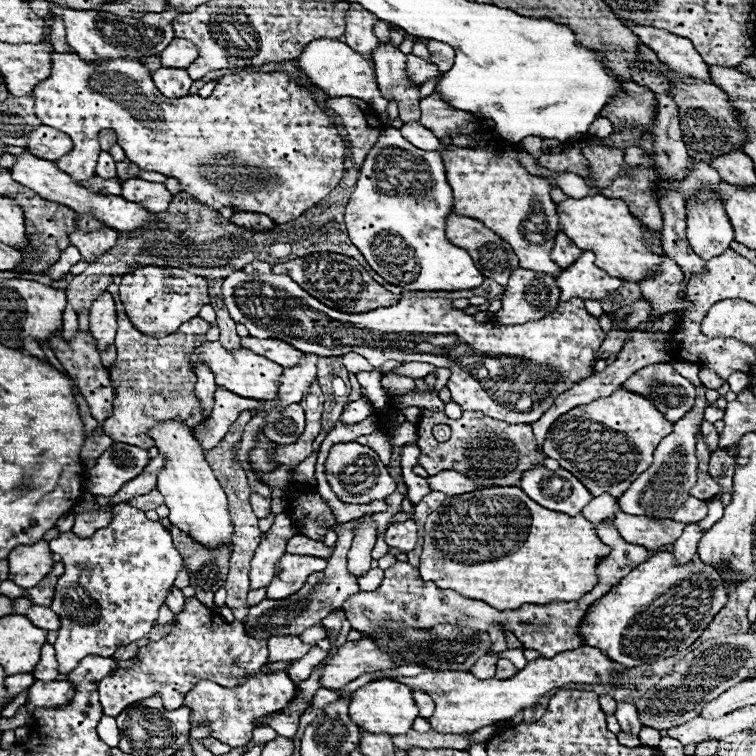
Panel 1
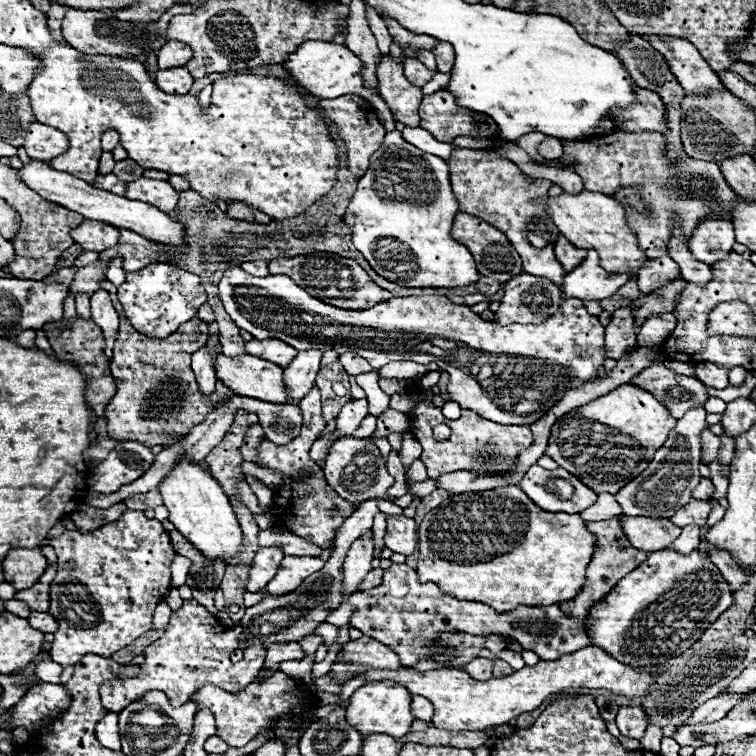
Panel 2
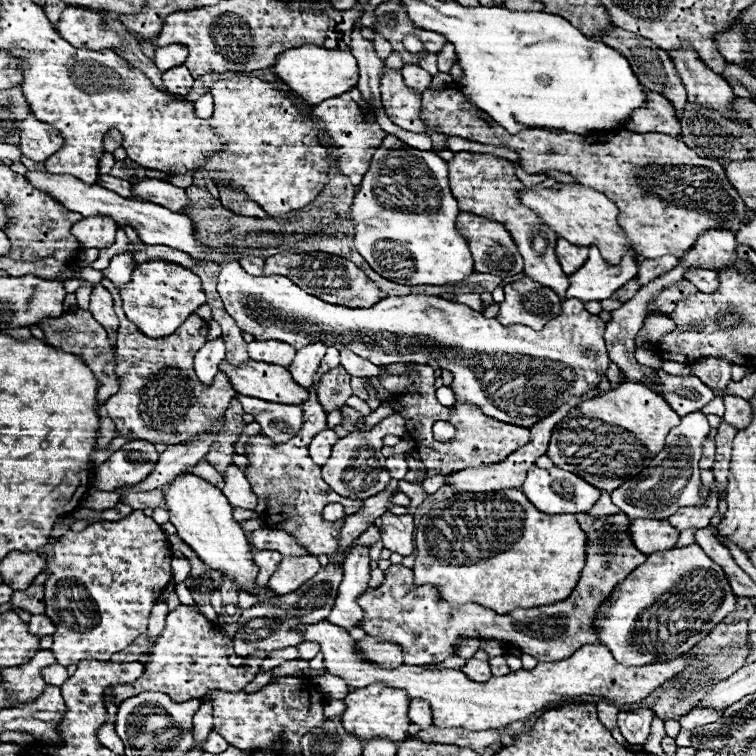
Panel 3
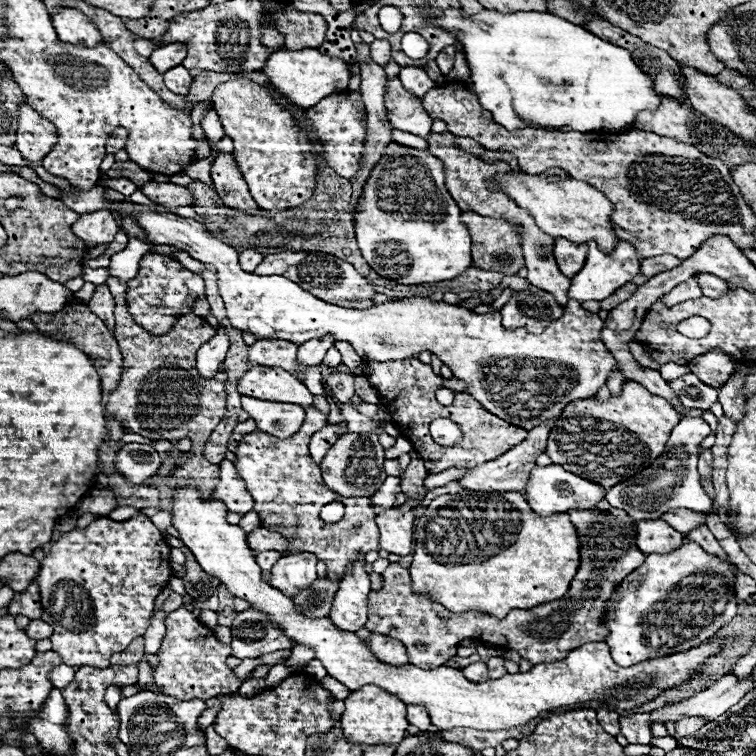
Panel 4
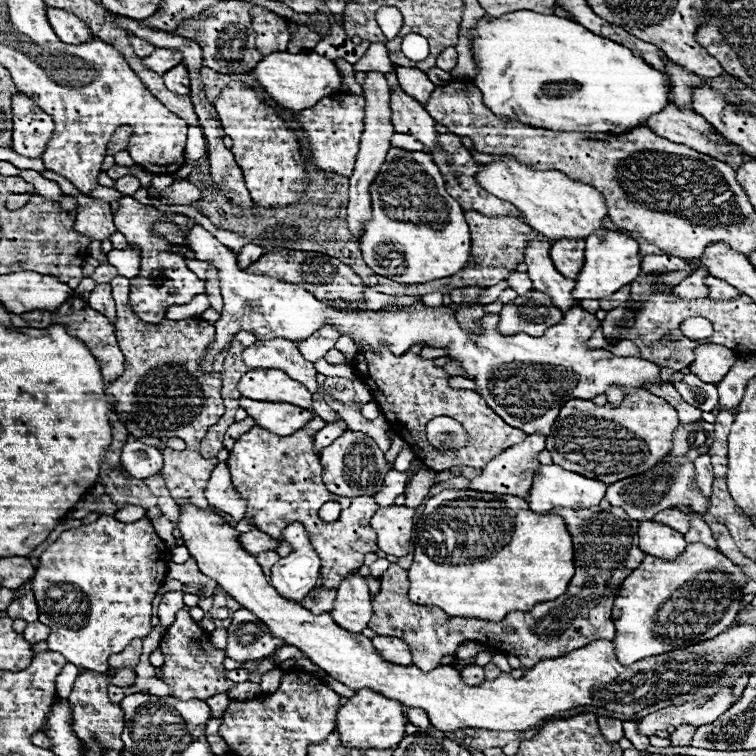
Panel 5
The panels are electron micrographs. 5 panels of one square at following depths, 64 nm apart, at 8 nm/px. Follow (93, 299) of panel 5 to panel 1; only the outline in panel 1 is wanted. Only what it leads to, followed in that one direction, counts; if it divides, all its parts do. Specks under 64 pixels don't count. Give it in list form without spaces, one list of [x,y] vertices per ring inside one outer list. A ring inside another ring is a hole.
[[[102,292],[90,308],[90,330],[94,334],[94,338],[98,340],[98,348],[102,350],[102,364],[106,364],[108,368],[114,364],[116,360],[116,350],[112,348],[114,344],[114,336],[116,336],[116,308],[114,308],[114,300],[108,292]]]

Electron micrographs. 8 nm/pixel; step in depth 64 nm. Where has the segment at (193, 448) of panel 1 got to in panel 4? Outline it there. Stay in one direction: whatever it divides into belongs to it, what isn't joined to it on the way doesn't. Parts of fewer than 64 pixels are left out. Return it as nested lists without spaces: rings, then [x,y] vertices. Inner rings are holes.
[[[186,486],[180,490],[174,490],[174,510],[172,510],[172,524],[174,528],[180,532],[180,540],[188,546],[188,550],[196,556],[196,562],[202,566],[202,570],[206,570],[206,574],[218,578],[232,596],[242,598],[250,604],[250,608],[262,612],[268,616],[268,620],[278,626],[288,638],[294,638],[296,644],[312,648],[314,650],[314,658],[322,662],[322,666],[328,670],[328,674],[336,680],[340,680],[342,684],[346,684],[350,690],[360,690],[366,684],[376,684],[382,690],[398,696],[402,702],[406,704],[418,704],[424,706],[432,718],[432,724],[438,726],[440,730],[450,730],[450,728],[458,728],[458,726],[468,726],[474,730],[506,730],[506,728],[522,728],[526,726],[530,720],[540,718],[542,712],[556,712],[560,708],[572,708],[578,702],[590,702],[596,700],[600,704],[606,704],[610,710],[634,710],[642,704],[648,704],[650,700],[654,700],[658,694],[662,694],[664,690],[676,688],[684,682],[690,680],[690,674],[694,674],[694,670],[700,670],[702,664],[712,658],[714,654],[718,654],[718,650],[726,644],[732,642],[734,638],[728,640],[712,640],[712,642],[704,642],[702,646],[696,646],[694,650],[684,650],[682,654],[674,654],[674,656],[666,656],[666,658],[650,658],[646,662],[622,668],[618,666],[612,656],[610,656],[610,648],[606,642],[588,642],[576,650],[572,650],[564,660],[556,660],[556,662],[542,662],[532,666],[532,670],[528,670],[526,674],[518,672],[518,674],[504,674],[496,680],[486,680],[482,684],[474,684],[468,682],[462,676],[462,670],[458,668],[448,668],[448,666],[440,666],[434,670],[422,670],[418,666],[412,664],[404,664],[404,666],[390,666],[380,662],[378,658],[374,658],[374,654],[368,650],[366,642],[360,640],[356,634],[350,634],[346,630],[340,630],[338,626],[334,626],[328,618],[306,618],[288,596],[284,596],[282,592],[274,590],[268,582],[262,580],[260,574],[260,566],[254,562],[254,552],[250,552],[250,548],[246,546],[246,532],[240,526],[228,524],[226,520],[226,506],[214,498],[206,498],[206,502],[202,502],[200,494],[194,490],[194,486]]]

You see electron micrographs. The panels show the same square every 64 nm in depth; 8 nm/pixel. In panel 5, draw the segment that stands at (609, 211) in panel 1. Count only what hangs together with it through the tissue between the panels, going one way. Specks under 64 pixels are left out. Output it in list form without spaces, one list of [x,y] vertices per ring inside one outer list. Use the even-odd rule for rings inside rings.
[[[498,158],[488,164],[480,164],[476,172],[478,184],[502,198],[504,202],[512,202],[522,214],[524,222],[534,230],[542,232],[546,238],[578,238],[584,240],[596,230],[602,230],[602,218],[606,216],[606,204],[598,190],[588,184],[580,184],[570,180],[562,172],[554,170],[532,170],[530,166],[518,162],[516,158]]]

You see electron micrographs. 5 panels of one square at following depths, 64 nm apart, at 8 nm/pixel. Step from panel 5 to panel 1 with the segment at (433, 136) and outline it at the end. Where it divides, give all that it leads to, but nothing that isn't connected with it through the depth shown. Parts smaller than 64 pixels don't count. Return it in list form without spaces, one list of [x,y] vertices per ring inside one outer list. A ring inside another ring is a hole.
[[[390,42],[380,44],[374,54],[376,78],[382,96],[398,104],[398,118],[406,122],[418,122],[420,118],[420,88],[406,76],[406,54],[396,50]]]

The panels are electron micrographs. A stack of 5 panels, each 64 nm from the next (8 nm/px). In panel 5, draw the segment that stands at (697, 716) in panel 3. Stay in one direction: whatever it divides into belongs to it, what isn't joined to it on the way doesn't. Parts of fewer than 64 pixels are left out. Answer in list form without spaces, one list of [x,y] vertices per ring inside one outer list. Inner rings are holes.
[[[692,726],[676,728],[676,730],[670,734],[670,744],[672,744],[672,746],[690,746],[692,734],[694,734],[694,728],[692,728]]]

